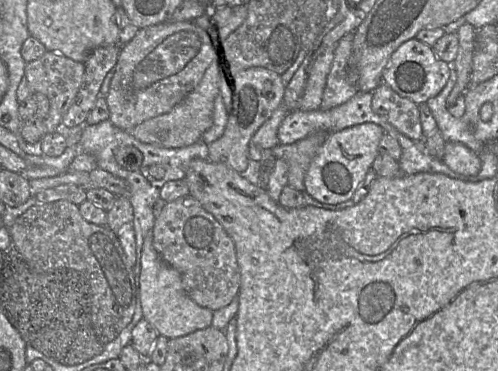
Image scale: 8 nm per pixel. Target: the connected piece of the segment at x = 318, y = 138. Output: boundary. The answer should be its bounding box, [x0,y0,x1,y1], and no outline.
[272,131,328,191]

